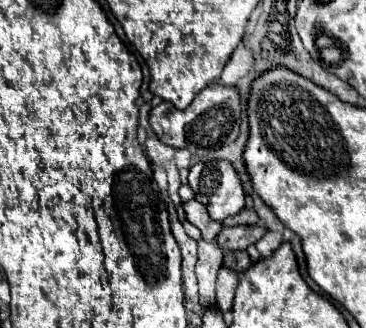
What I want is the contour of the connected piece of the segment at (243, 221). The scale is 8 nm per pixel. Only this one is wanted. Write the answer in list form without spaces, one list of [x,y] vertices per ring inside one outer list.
[[[242,209],[238,215],[228,217],[222,225],[234,227],[234,225],[258,225],[258,223],[260,223],[260,219],[258,219],[258,215],[256,215],[254,209]]]

